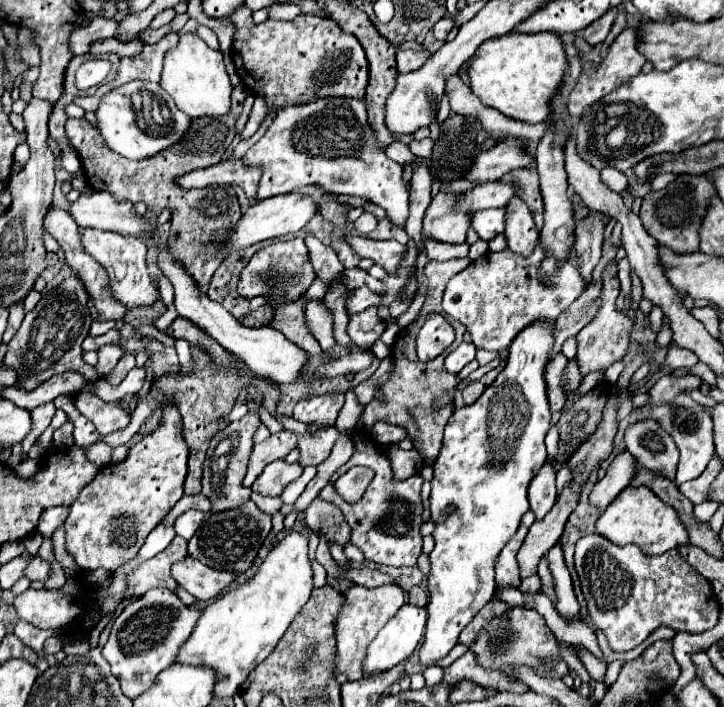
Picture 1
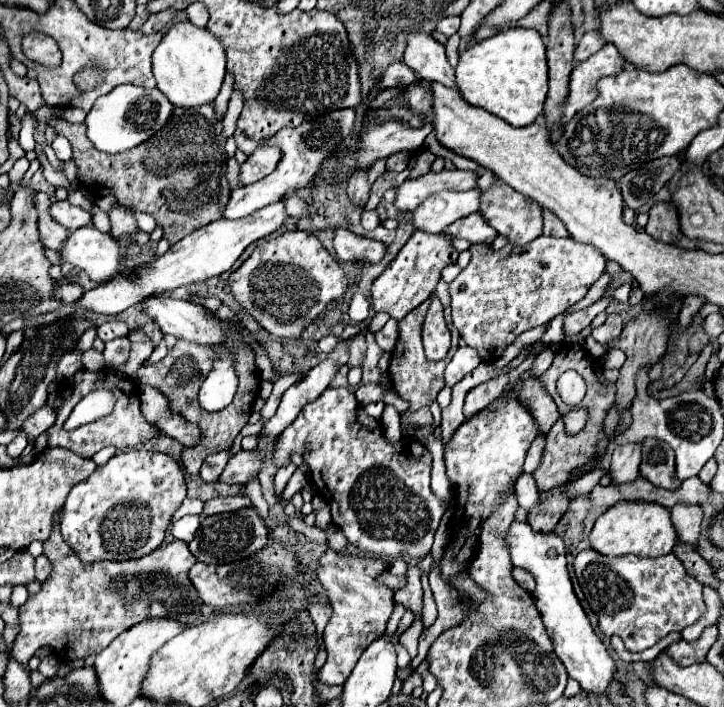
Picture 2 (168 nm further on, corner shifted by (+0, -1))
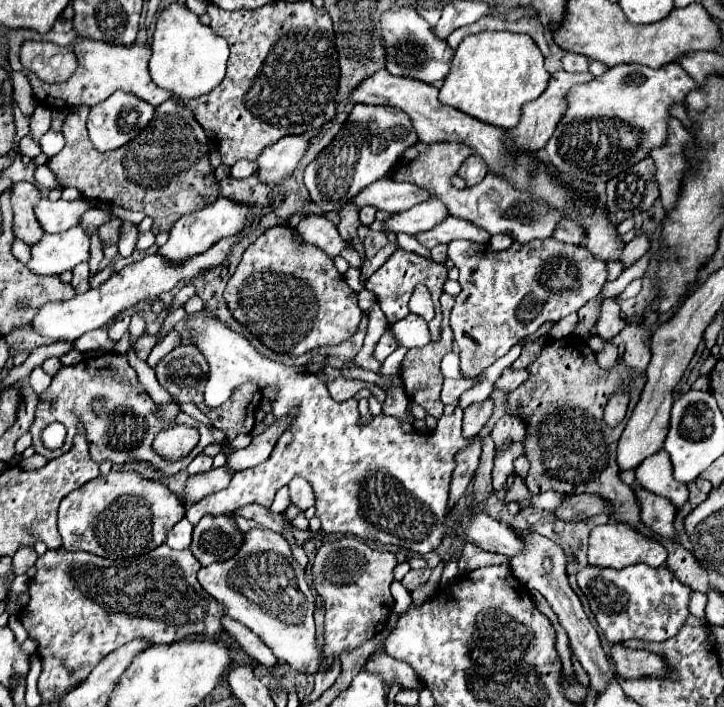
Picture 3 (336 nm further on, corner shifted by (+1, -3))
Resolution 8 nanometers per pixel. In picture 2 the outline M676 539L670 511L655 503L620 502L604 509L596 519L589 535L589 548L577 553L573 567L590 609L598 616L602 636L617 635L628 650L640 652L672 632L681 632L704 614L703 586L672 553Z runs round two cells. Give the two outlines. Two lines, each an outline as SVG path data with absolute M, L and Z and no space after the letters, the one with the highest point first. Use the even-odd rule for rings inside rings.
M620 502L604 509L589 535L589 548L606 557L636 555L638 558L658 558L668 555L676 546L677 533L668 509L655 503Z
M586 548L574 559L576 579L582 587L590 609L598 616L602 636L618 636L625 647L633 652L644 651L672 632L681 632L698 621L705 612L703 586L688 574L682 562L672 552L658 558L638 558L636 555L606 557Z

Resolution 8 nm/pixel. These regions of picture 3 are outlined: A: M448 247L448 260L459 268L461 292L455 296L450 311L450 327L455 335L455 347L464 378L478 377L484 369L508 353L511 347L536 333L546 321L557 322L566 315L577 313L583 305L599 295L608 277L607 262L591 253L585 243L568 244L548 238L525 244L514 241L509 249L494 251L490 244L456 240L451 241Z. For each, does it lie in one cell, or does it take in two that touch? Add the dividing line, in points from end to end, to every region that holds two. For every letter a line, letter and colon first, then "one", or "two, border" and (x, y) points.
A: one

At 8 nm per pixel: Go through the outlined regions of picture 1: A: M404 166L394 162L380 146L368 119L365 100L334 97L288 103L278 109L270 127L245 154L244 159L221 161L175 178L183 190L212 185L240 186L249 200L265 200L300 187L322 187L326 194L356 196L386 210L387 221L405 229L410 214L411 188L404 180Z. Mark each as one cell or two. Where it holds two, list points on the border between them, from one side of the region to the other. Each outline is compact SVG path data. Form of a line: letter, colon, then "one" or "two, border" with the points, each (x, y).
A: two, border (245, 160), (245, 163), (250, 168), (256, 168), (260, 172), (256, 198)

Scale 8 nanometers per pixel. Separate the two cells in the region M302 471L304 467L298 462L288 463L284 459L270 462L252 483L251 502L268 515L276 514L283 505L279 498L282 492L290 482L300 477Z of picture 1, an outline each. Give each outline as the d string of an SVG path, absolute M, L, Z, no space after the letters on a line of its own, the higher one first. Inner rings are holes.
M278 459L264 466L261 474L252 483L251 490L266 497L280 497L286 486L300 477L304 467L298 462L288 463Z
M257 492L251 494L251 502L254 502L262 512L268 515L276 514L283 505L282 499L279 497L266 497L257 494Z

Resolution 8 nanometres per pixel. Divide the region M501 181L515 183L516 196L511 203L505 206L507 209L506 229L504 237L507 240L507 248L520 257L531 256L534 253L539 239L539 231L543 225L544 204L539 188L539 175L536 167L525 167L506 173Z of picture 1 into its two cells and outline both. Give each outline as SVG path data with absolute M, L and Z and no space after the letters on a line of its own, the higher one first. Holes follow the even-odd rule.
M525 167L506 173L501 181L515 183L516 196L528 205L536 229L540 231L543 225L544 204L539 188L539 175L536 167Z
M515 196L505 208L507 222L503 234L507 240L507 248L517 256L531 256L539 239L532 212L518 196Z

